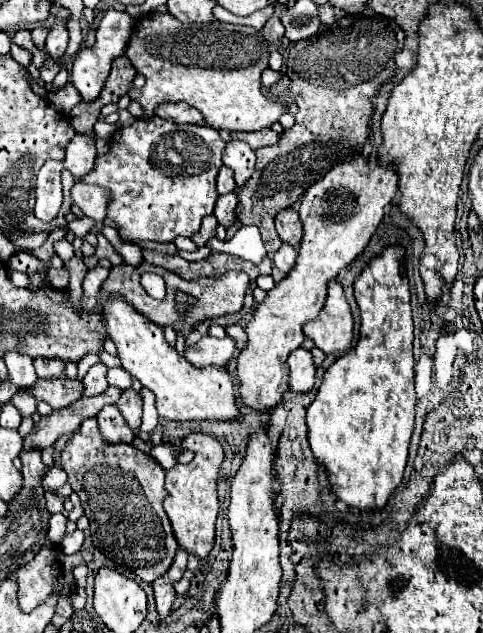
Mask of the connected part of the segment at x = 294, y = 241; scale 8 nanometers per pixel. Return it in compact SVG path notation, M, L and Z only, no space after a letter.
M292 208L278 212L276 230L278 230L278 236L282 238L282 242L298 248L300 238L302 238L302 222L298 218L298 212L294 212Z

